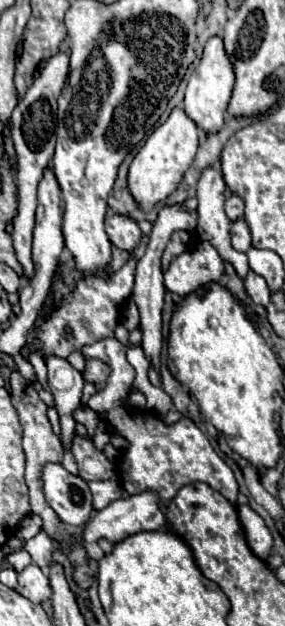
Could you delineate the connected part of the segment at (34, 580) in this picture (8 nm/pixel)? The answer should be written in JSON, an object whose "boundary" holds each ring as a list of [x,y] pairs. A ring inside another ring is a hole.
{"boundary":[[[29,564],[21,574],[19,574],[19,586],[17,592],[25,598],[29,598],[33,604],[41,604],[51,598],[53,590],[49,588],[49,578],[41,572],[37,564]]]}

